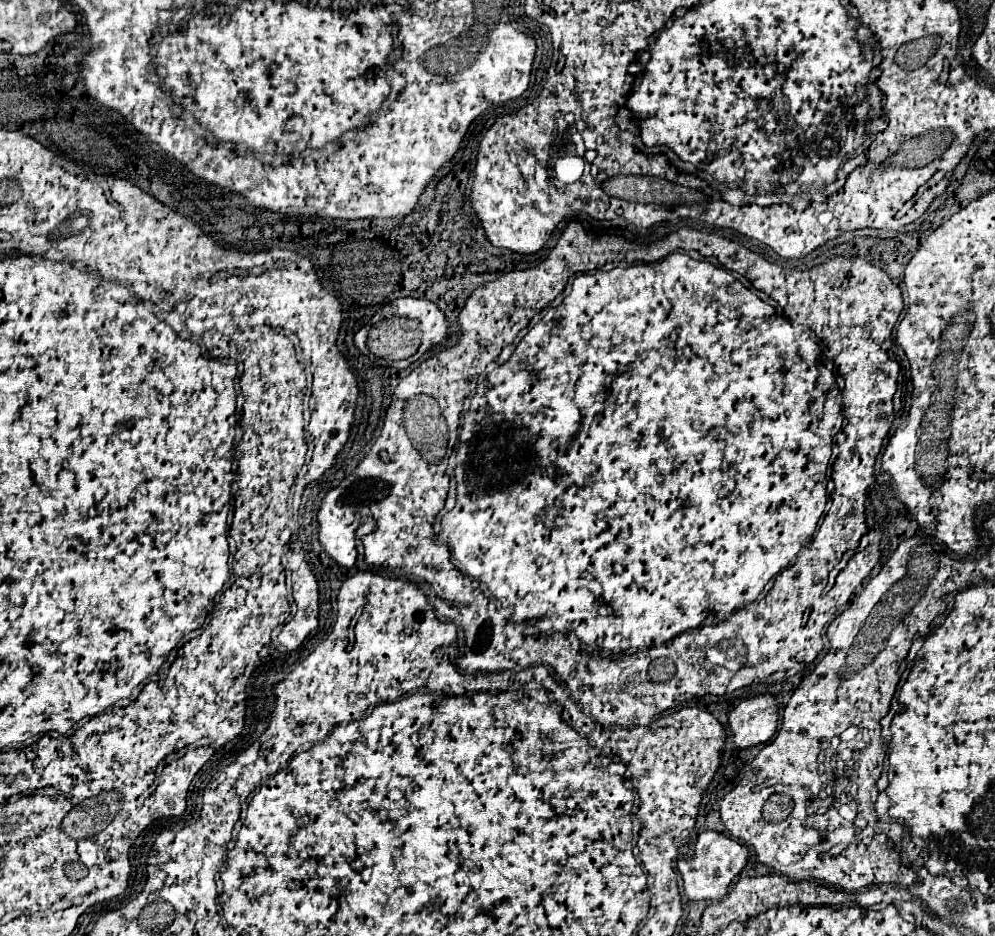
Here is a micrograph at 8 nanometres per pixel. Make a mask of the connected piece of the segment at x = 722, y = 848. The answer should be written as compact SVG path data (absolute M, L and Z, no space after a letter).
M705 830L697 836L693 854L689 858L681 858L677 862L677 868L683 878L683 888L689 900L709 900L709 902L719 902L725 898L729 884L735 880L735 876L743 870L747 864L747 846L731 840L729 836L715 832L715 830Z

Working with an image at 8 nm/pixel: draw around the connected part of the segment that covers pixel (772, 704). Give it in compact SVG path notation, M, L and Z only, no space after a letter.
M769 694L743 700L729 714L729 730L737 748L769 742L777 730L777 700Z

